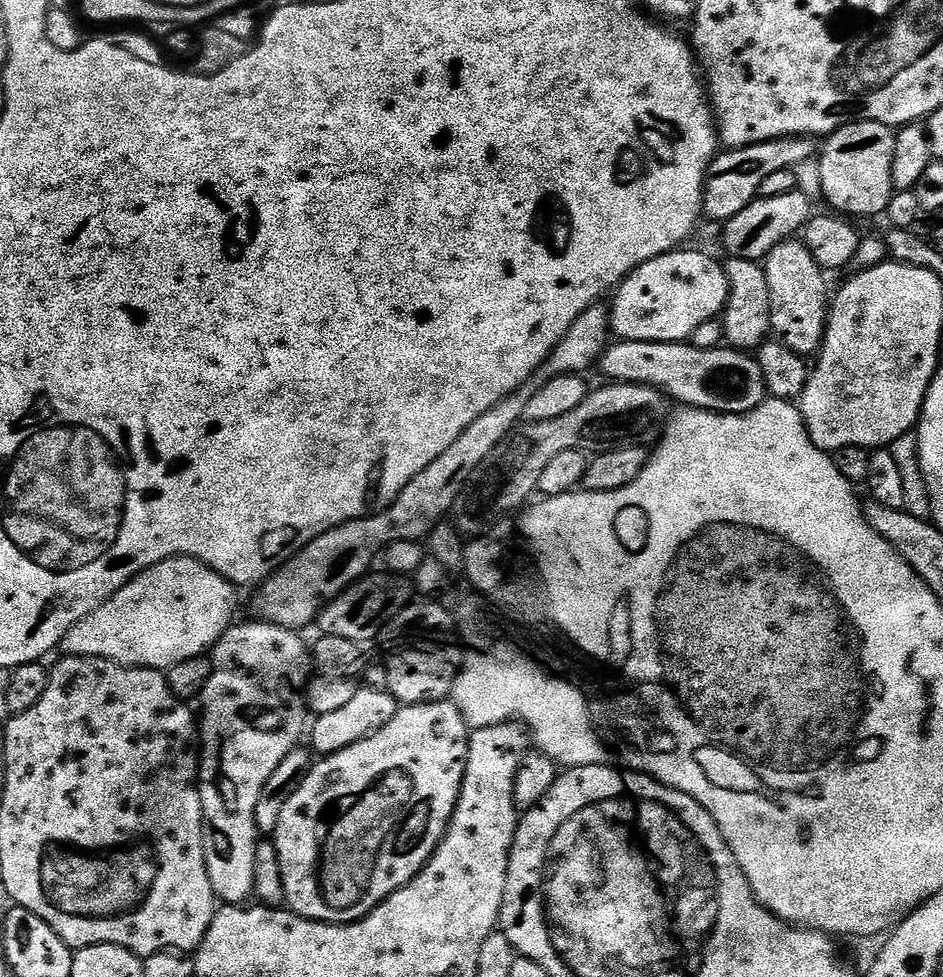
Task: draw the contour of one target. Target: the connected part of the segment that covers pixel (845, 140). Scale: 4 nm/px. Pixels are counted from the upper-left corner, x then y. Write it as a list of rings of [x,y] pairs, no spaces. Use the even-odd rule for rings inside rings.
[[[859,120],[842,126],[823,141],[818,152],[820,160],[820,188],[828,199],[829,209],[845,218],[880,216],[887,213],[894,170],[896,132],[878,122]]]

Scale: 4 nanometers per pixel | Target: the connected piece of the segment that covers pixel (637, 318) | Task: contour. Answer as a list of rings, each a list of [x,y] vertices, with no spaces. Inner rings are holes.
[[[688,250],[667,252],[646,262],[615,289],[610,303],[610,328],[619,339],[675,344],[688,342],[702,322],[715,320],[723,313],[728,305],[724,264],[704,252],[684,251]]]

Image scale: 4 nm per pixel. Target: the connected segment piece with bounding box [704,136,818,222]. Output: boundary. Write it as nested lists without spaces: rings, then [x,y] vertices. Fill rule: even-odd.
[[[789,136],[787,140],[771,140],[770,142],[755,144],[749,148],[733,148],[719,153],[709,168],[708,180],[704,187],[705,217],[720,220],[719,222],[726,222],[734,214],[738,214],[738,210],[746,210],[748,203],[760,196],[762,182],[766,182],[766,178],[770,174],[778,174],[778,170],[786,170],[787,168],[799,169],[799,164],[806,163],[811,156],[813,159],[817,155],[818,148],[817,145],[812,144],[815,143],[811,139]]]

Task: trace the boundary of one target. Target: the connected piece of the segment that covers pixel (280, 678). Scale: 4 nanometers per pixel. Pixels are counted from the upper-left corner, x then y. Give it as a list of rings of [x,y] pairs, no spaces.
[[[267,622],[255,623],[233,623],[212,649],[212,677],[202,693],[204,720],[202,716],[198,724],[198,787],[204,811],[206,870],[217,901],[228,906],[240,906],[253,899],[254,854],[258,843],[254,810],[262,794],[262,786],[270,782],[270,774],[278,770],[278,762],[297,748],[303,732],[305,735],[306,689],[314,668],[309,645],[308,648],[304,645],[299,631]]]

